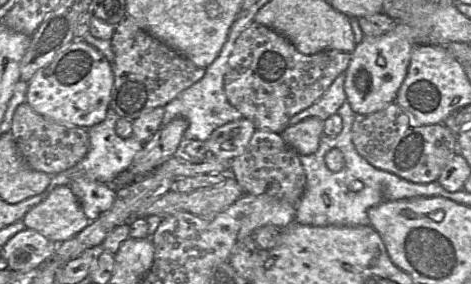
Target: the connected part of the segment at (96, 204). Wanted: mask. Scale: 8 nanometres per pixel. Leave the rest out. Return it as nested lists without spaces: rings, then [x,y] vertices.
[[[77,178],[69,186],[90,222],[97,220],[114,204],[117,194],[105,183]]]

